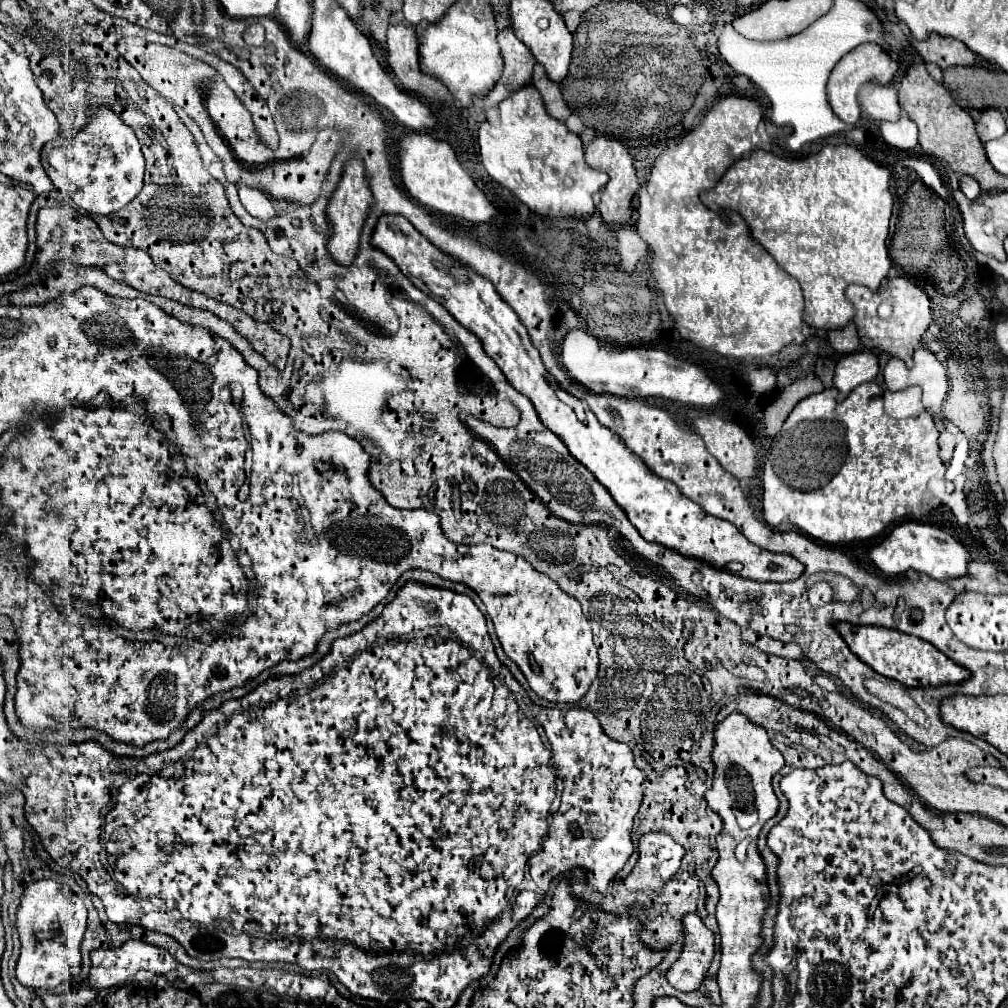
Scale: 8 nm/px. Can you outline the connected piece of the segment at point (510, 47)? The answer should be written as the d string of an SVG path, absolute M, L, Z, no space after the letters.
M511 29L499 31L499 47L501 47L501 57L503 57L505 69L503 69L497 85L485 97L487 109L497 107L497 103L507 99L513 91L529 85L533 65L535 65L531 51L515 37L515 33Z

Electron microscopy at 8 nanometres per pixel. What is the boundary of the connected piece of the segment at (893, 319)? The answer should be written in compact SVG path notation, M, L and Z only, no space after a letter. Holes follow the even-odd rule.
M895 277L889 281L887 291L875 291L871 293L867 287L861 285L849 285L845 291L847 301L855 307L853 323L857 327L859 339L867 349L881 349L889 353L891 357L903 359L909 363L909 355L913 355L913 349L919 345L921 335L927 331L927 325L933 319L931 313L931 301L923 289L919 289L909 277ZM887 303L891 307L889 317L879 315L879 305Z

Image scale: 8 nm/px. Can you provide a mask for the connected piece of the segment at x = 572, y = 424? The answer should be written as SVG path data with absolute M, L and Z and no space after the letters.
M381 215L373 229L371 245L389 255L401 269L401 273L415 283L417 289L443 303L463 327L467 327L481 339L483 349L499 365L507 381L519 393L531 399L541 423L549 431L553 431L565 443L569 453L581 465L585 465L593 473L593 477L613 495L615 503L625 511L627 519L645 541L659 543L671 551L681 553L683 557L701 559L703 563L719 569L725 569L729 563L737 561L743 565L739 575L753 581L793 581L805 571L805 567L791 555L771 553L753 545L739 533L733 523L707 515L697 503L687 499L675 483L649 471L649 467L641 463L643 459L627 449L627 445L621 441L621 435L603 427L587 405L585 421L579 421L573 407L557 397L559 385L543 367L539 351L533 347L527 329L519 323L515 311L499 299L499 293L485 277L467 271L467 281L457 281L453 275L449 275L447 269L459 267L459 263L433 247L401 215Z

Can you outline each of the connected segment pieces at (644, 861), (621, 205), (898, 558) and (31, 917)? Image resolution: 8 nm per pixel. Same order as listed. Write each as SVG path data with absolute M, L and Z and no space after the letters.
M649 833L639 841L639 861L625 879L627 889L659 889L665 887L679 869L685 849L665 833Z
M597 137L595 141L591 141L587 147L585 147L585 159L589 163L589 167L593 169L599 169L599 171L605 171L609 175L609 183L605 187L605 191L601 191L601 201L599 203L599 213L603 217L603 223L609 223L609 225L621 225L621 223L627 223L631 219L631 213L633 213L633 195L637 193L639 189L639 179L637 179L637 173L635 173L635 167L633 167L633 159L629 155L629 151L613 141L613 139L605 139L605 137Z
M907 521L907 523L897 525L879 545L871 547L869 559L875 565L875 569L887 577L897 577L897 575L903 575L905 571L913 569L913 571L925 573L937 581L949 581L949 579L955 579L955 577L961 577L967 573L971 555L959 541L955 541L943 529L939 529L935 525L927 525L927 523Z
M41 879L27 885L17 911L17 931L21 955L17 961L17 979L25 987L53 989L81 971L79 945L85 933L87 907L67 887L55 879Z

